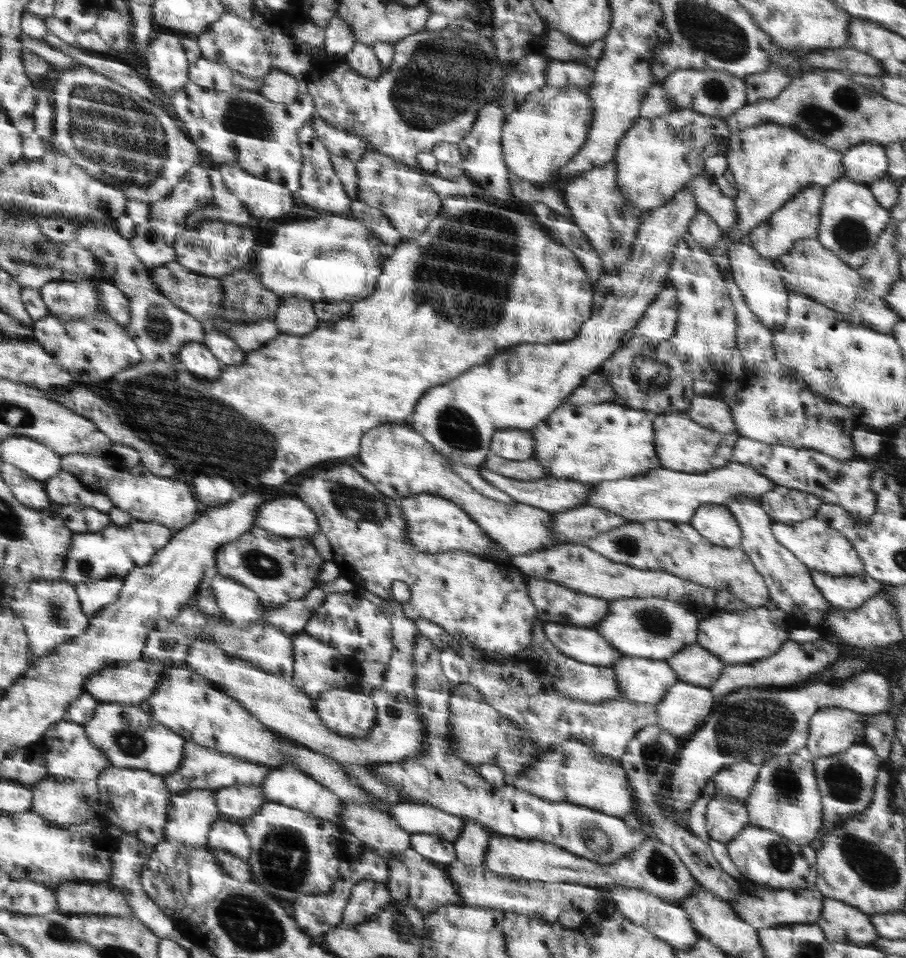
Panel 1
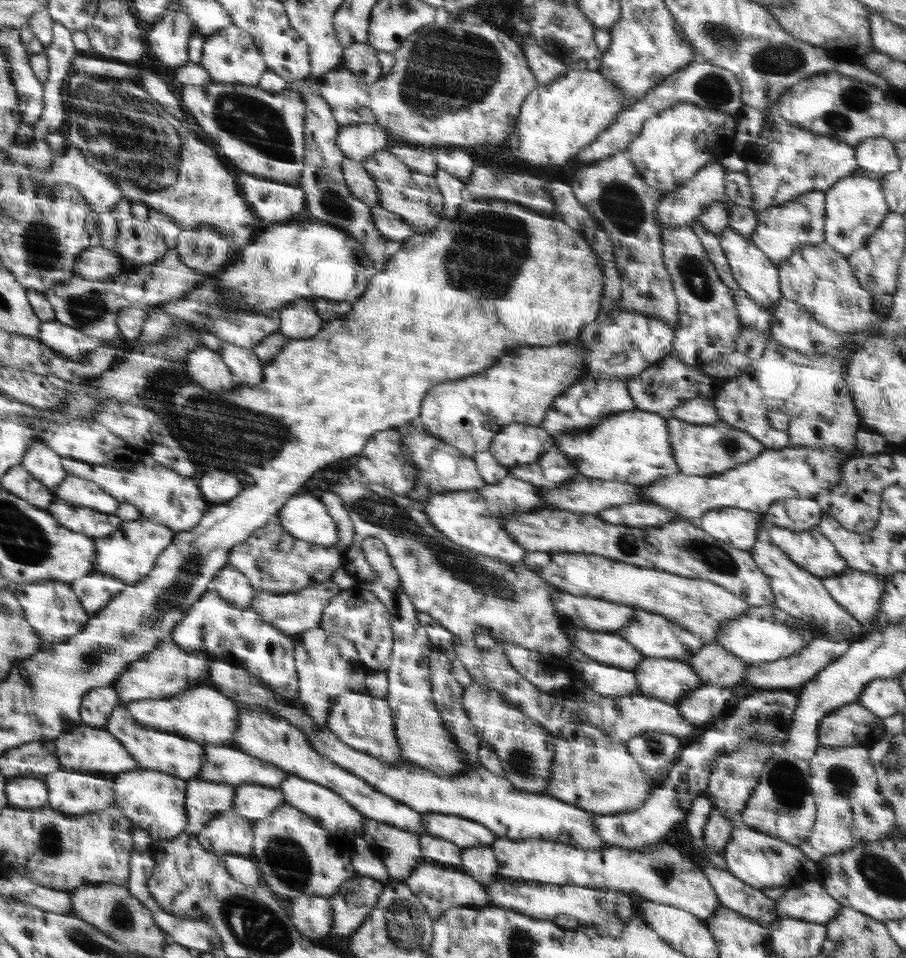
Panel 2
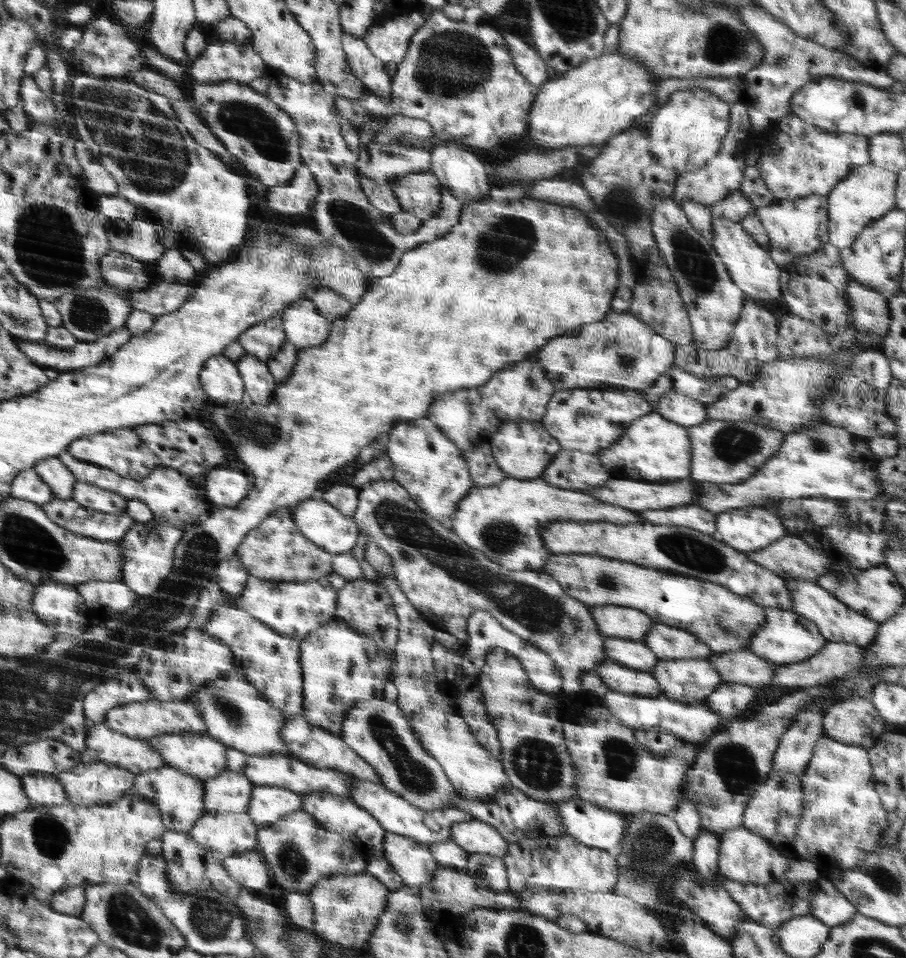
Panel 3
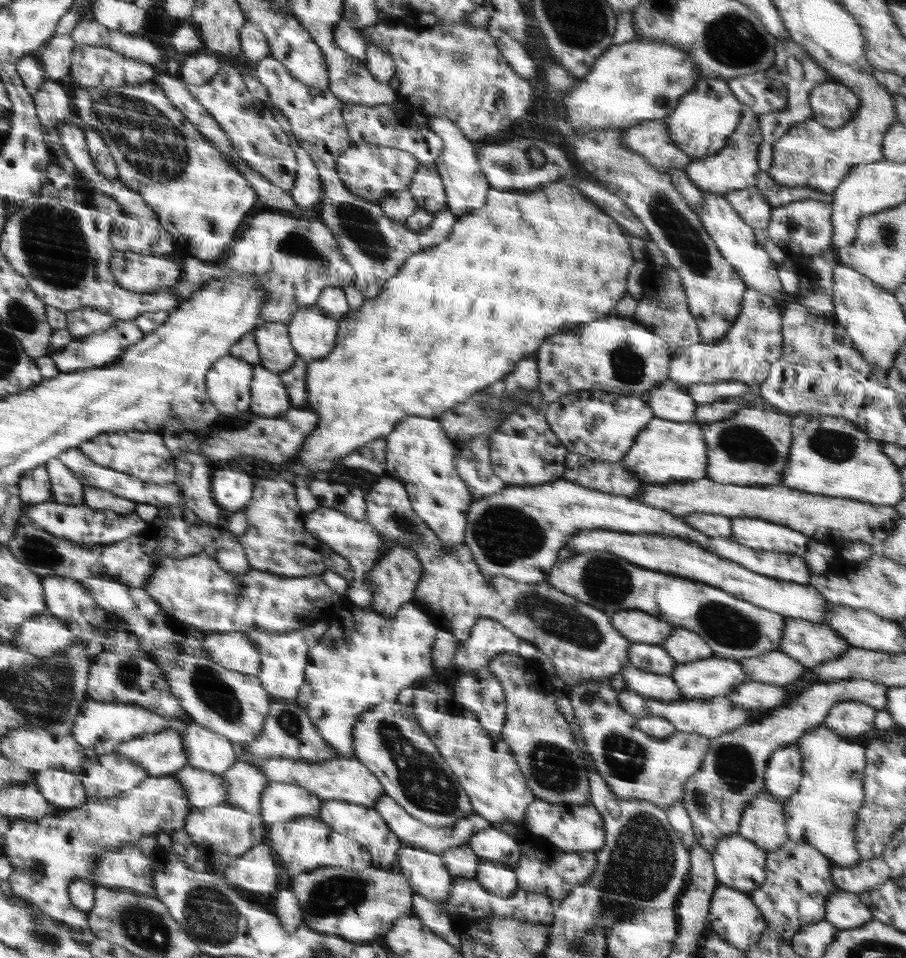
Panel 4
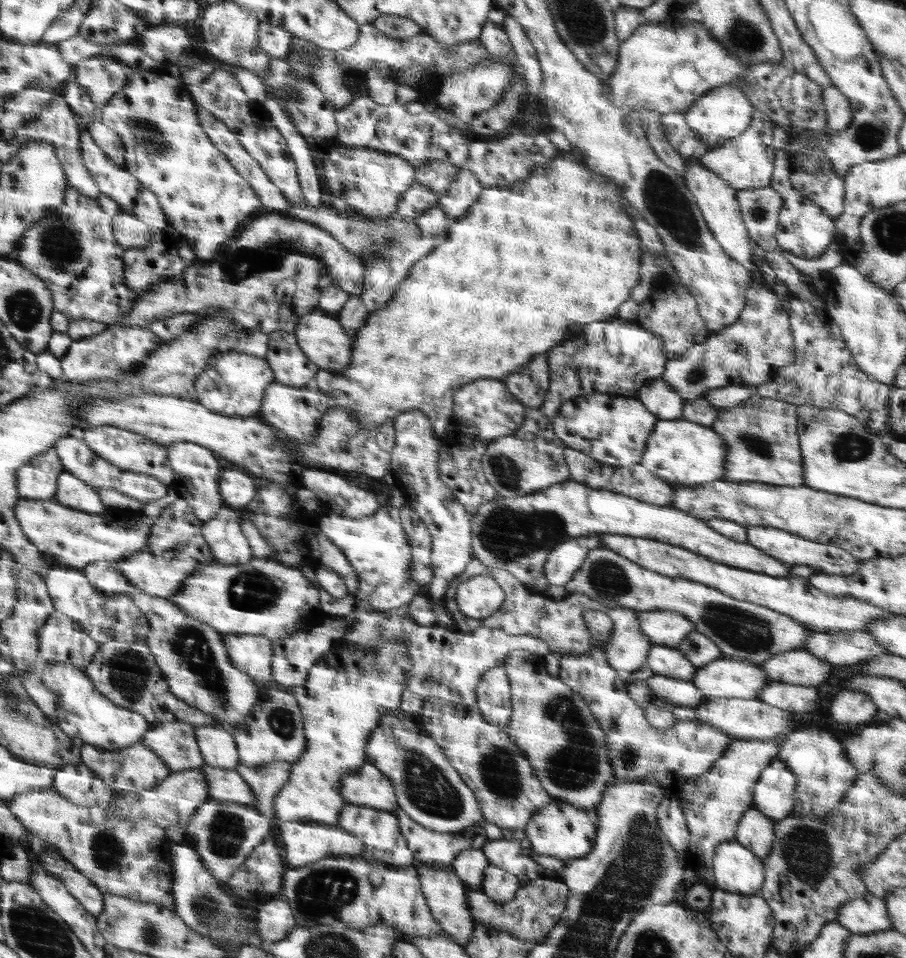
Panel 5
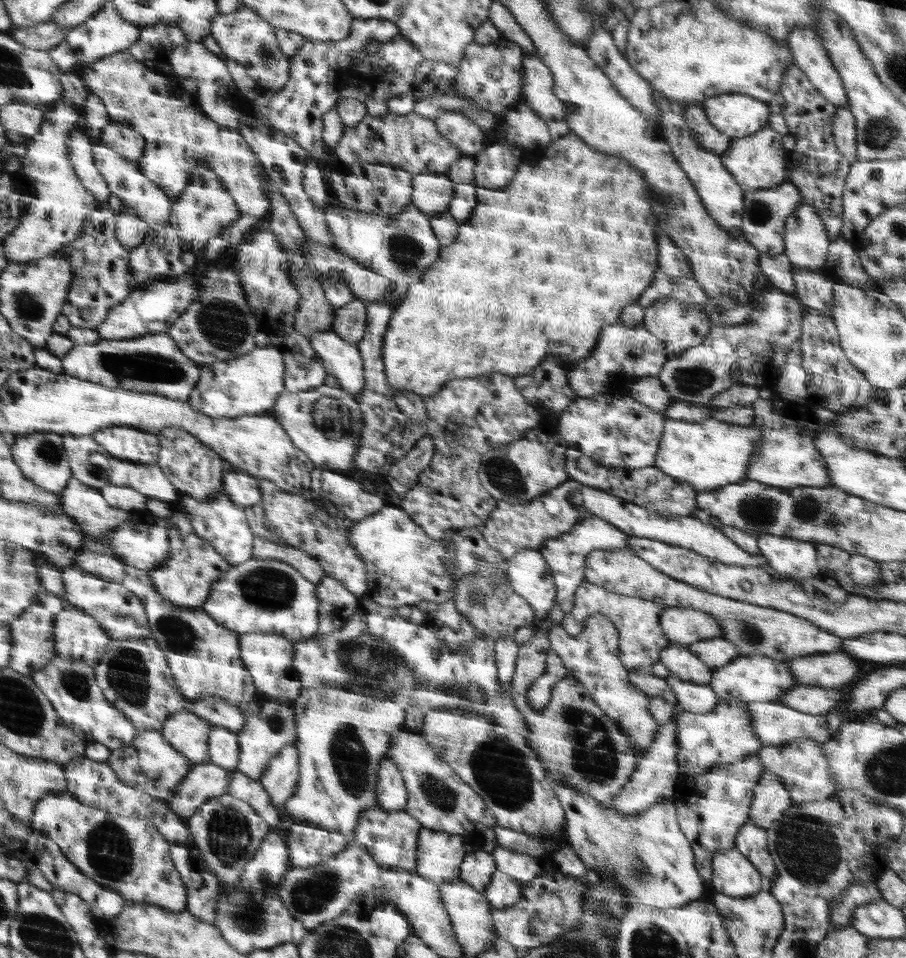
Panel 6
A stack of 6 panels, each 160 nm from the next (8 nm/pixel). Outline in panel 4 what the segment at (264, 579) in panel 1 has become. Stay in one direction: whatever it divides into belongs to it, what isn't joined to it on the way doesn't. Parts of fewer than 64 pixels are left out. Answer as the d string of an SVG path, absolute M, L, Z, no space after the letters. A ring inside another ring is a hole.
M282 478L255 479L249 504L242 510L247 514L250 528L240 536L250 568L265 570L286 578L322 576L327 567L322 562L320 544L304 526L304 512L299 507L295 486Z

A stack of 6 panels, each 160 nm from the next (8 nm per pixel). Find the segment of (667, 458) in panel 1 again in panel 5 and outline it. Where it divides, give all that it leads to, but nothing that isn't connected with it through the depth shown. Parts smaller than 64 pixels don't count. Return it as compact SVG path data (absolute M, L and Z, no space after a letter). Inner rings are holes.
M756 393L731 409L720 410L712 426L728 447L724 476L732 482L756 482L765 485L802 486L804 471L797 433L797 406L784 400Z

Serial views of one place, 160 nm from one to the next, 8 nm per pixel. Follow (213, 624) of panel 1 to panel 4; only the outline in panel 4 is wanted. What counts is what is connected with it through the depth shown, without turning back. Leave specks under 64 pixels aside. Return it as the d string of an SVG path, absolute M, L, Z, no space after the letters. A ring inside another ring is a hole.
M320 621L306 628L289 633L269 633L256 629L246 629L245 634L255 643L263 660L263 668L257 678L263 684L264 691L272 700L292 701L298 698L300 687L304 685L304 668L308 664L308 650L312 649L319 638L327 632L329 621Z

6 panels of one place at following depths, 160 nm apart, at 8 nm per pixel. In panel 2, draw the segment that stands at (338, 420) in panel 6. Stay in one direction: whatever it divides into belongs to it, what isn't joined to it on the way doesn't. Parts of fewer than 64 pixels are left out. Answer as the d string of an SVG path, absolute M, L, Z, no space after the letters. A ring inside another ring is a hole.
M223 341L218 352L241 382L248 382L248 384L260 382L260 370L263 369L263 362L260 362L252 349Z

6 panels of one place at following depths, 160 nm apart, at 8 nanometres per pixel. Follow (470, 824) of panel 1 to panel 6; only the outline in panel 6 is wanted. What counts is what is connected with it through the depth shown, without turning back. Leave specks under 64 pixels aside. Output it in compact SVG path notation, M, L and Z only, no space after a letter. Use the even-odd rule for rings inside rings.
M496 869L483 895L492 907L503 909L522 900L523 885L515 878Z

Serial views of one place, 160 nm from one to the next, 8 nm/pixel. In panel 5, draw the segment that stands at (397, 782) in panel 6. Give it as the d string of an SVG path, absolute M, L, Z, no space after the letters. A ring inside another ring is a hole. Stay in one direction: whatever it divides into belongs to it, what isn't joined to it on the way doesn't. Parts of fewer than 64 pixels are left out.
M364 762L355 773L348 773L342 777L339 783L340 795L344 796L344 801L348 805L367 806L386 811L399 808L399 800L396 799L396 788L392 787L391 779L386 774L382 774L378 767L372 766L368 762Z

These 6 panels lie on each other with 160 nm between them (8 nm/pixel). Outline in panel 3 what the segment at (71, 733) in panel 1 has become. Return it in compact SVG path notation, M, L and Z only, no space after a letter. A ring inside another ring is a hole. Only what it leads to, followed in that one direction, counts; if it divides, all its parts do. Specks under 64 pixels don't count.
M100 723L87 734L86 749L81 753L82 764L107 762L136 775L167 766L147 739L118 734Z

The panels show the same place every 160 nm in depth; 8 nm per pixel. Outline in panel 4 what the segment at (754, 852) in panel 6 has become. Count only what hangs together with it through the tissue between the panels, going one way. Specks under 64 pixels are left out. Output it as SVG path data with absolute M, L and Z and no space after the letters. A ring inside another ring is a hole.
M765 790L750 802L744 809L740 824L738 835L756 843L762 850L772 852L780 848L788 839L786 830L786 819L783 811L783 805L776 802L776 798L772 798L772 794L768 794Z

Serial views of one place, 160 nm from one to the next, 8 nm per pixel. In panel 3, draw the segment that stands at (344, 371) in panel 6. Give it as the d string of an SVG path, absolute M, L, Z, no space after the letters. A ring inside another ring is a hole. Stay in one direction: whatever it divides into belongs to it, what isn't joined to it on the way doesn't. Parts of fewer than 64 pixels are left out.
M310 298L293 302L283 312L283 329L287 342L294 346L309 348L322 344L330 332L330 319L324 318Z

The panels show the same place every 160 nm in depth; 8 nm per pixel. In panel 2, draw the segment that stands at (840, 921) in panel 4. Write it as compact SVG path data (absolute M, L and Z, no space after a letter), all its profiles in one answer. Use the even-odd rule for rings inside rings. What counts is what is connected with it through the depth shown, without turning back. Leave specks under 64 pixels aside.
M804 881L775 900L779 918L797 918L825 925L843 906L832 898L820 881Z

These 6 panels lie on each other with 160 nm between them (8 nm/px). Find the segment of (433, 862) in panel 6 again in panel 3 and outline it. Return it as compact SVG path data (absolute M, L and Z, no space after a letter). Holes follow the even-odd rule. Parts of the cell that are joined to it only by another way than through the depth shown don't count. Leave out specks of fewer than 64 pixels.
M354 779L352 782L352 794L350 800L356 805L364 807L378 822L381 822L387 832L399 834L412 840L431 845L451 840L451 828L456 823L471 821L471 814L465 810L458 810L455 806L447 809L434 809L432 811L422 810L420 807L412 806L406 799L400 798L394 791L388 791L382 783L368 782Z

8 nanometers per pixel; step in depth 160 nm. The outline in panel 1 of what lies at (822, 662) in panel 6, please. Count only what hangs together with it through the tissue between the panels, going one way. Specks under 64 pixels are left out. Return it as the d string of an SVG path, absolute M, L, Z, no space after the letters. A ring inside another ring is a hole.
M697 642L668 658L666 663L671 664L672 670L679 675L680 682L708 688L720 678L722 670L729 665L720 661L716 655L708 653Z

